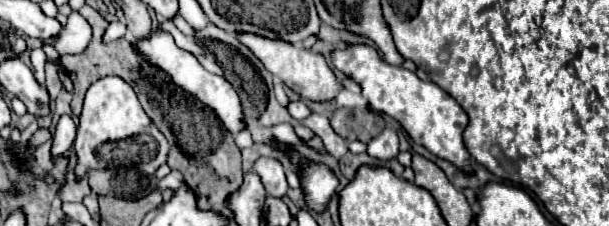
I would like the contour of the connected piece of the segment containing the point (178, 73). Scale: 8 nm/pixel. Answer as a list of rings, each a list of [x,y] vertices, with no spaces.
[[[153,29],[153,31],[149,33],[149,37],[145,37],[145,39],[135,39],[131,45],[137,49],[137,53],[141,55],[141,59],[143,59],[145,63],[149,63],[149,65],[155,67],[155,69],[163,69],[165,75],[171,79],[171,85],[179,87],[179,89],[185,91],[187,95],[195,97],[197,101],[201,101],[203,105],[207,105],[209,109],[213,109],[229,133],[235,135],[235,133],[247,129],[247,123],[245,123],[245,117],[243,117],[243,109],[241,109],[241,101],[239,101],[239,95],[235,93],[235,89],[233,89],[223,77],[209,73],[209,71],[199,63],[199,59],[197,59],[195,55],[191,55],[189,51],[177,47],[169,31]]]

